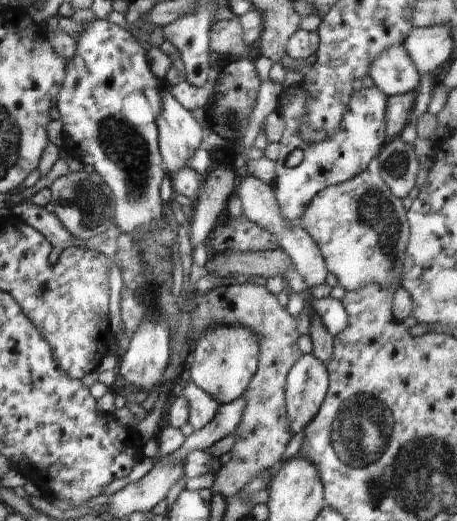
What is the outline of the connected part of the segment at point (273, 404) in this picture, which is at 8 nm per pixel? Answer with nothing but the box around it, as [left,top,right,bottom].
[187,281,301,499]

